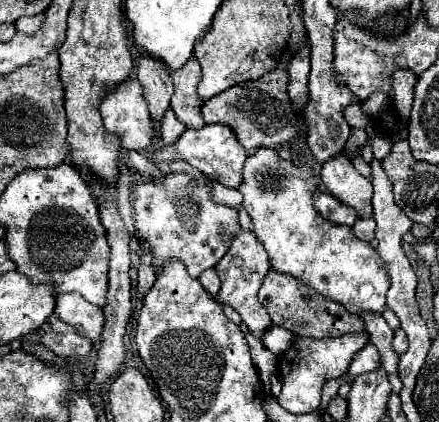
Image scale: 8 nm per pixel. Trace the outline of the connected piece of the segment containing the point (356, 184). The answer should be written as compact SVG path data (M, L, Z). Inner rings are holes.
M345 152L329 158L321 168L321 180L329 192L341 202L353 206L359 218L371 216L371 194L373 186L371 180L361 176Z

